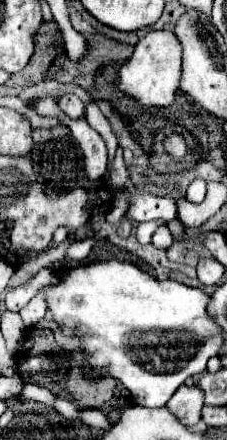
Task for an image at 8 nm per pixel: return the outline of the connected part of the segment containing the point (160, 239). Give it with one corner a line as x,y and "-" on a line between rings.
161,226
161,228
153,234
153,238
151,238
151,244
153,244
155,248
159,248
159,250
167,250
173,242
175,242
175,238
169,234
169,228
167,228
167,226

